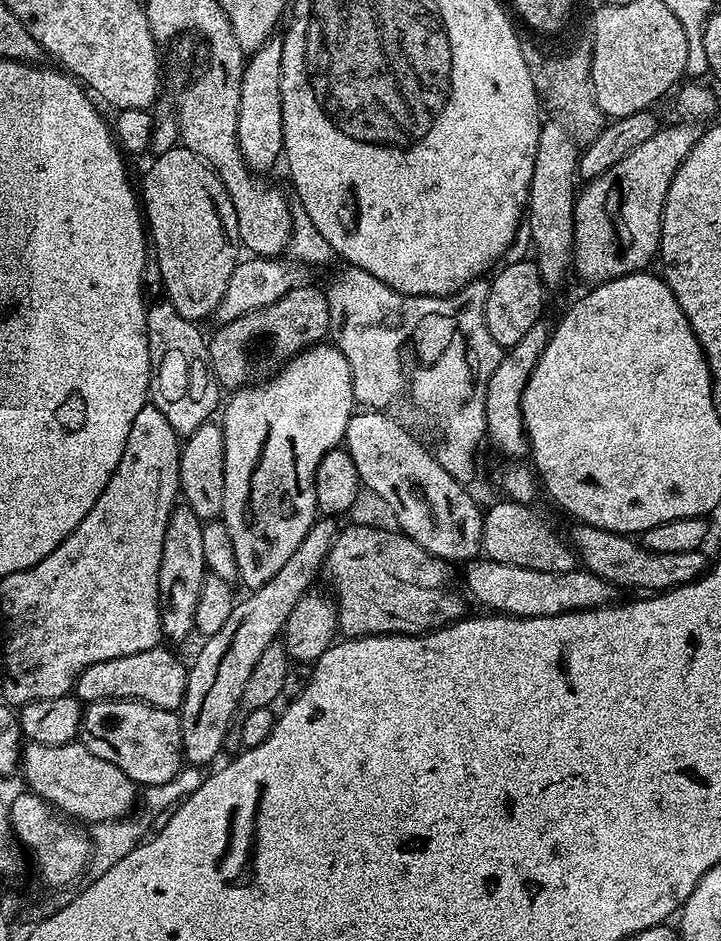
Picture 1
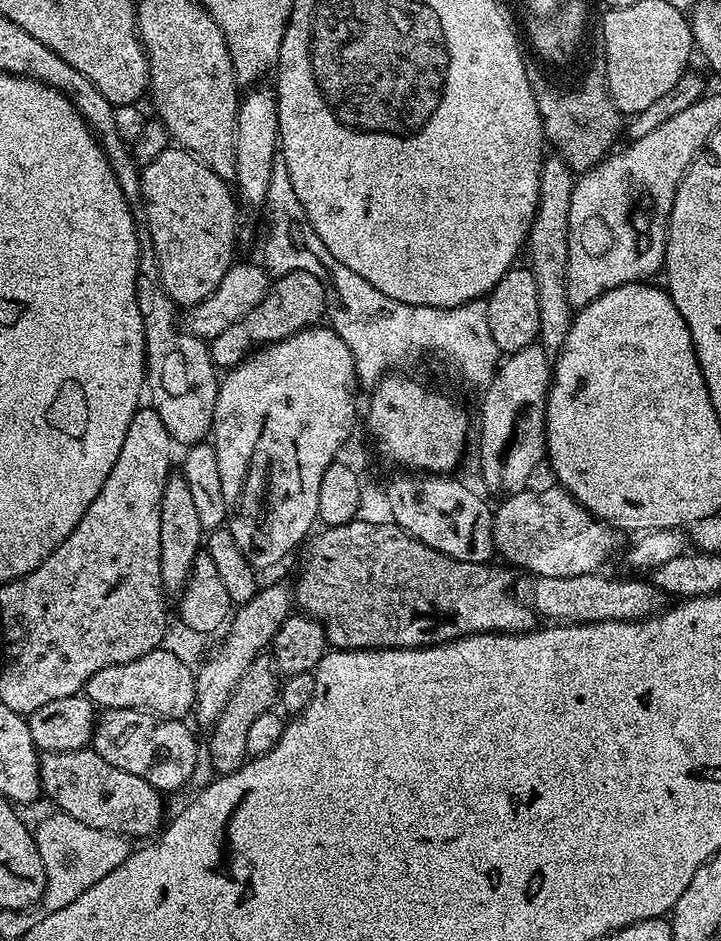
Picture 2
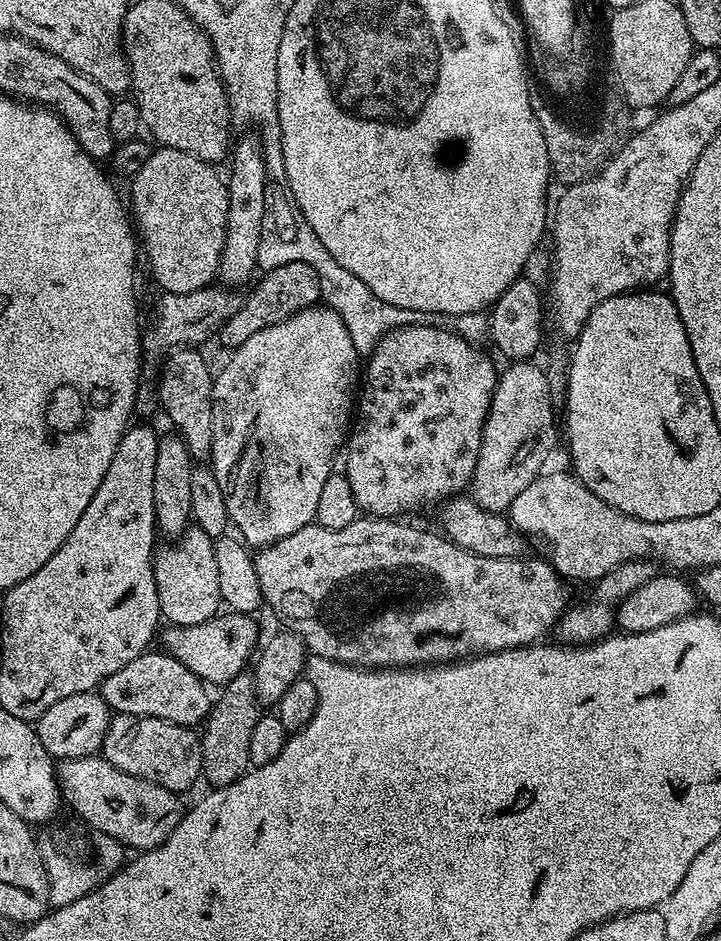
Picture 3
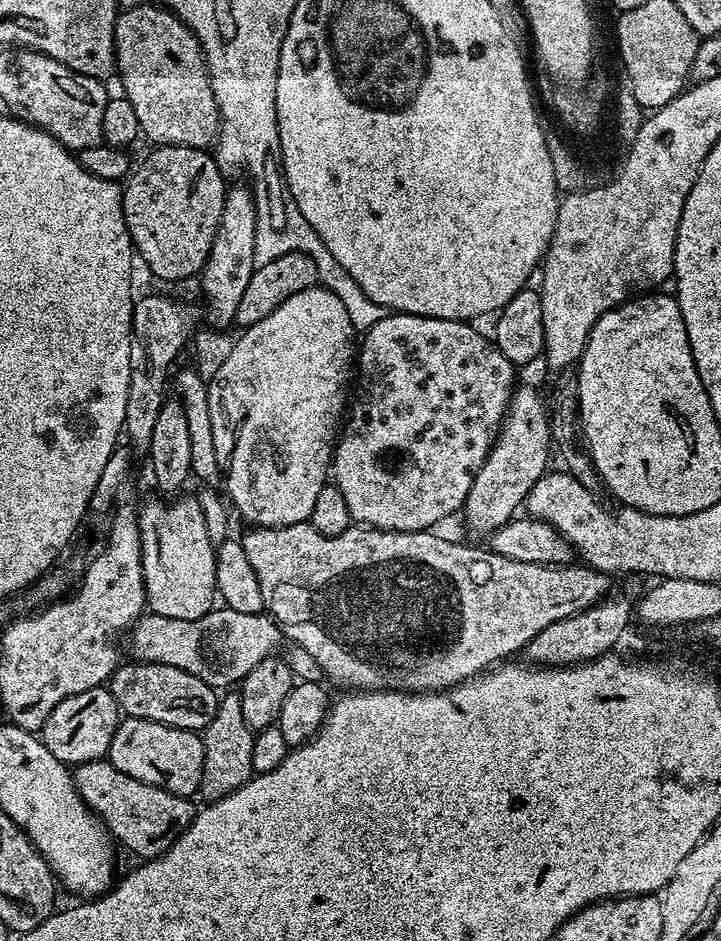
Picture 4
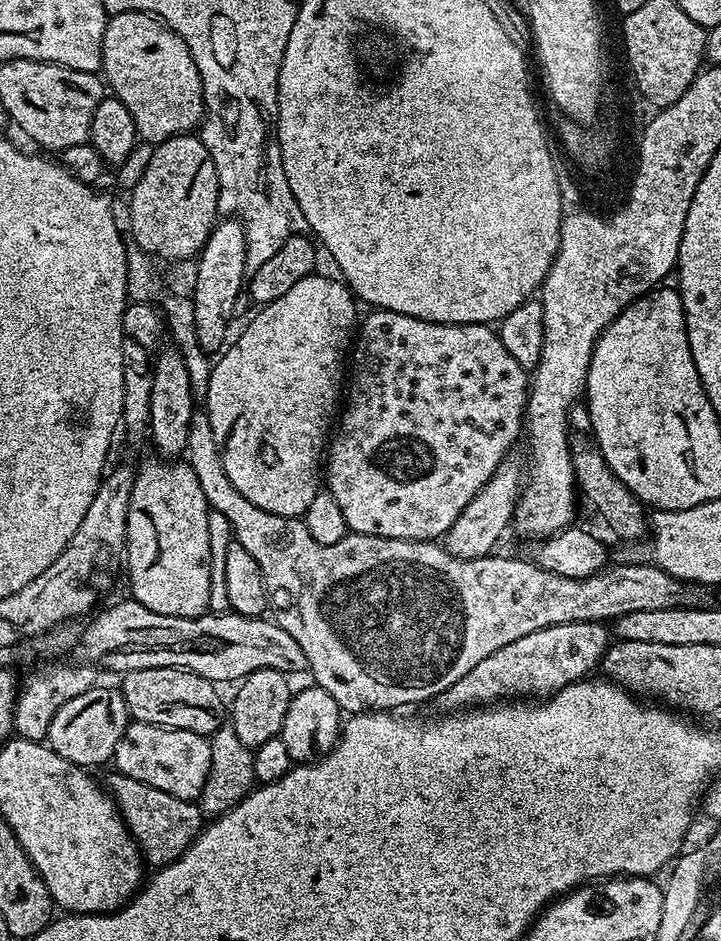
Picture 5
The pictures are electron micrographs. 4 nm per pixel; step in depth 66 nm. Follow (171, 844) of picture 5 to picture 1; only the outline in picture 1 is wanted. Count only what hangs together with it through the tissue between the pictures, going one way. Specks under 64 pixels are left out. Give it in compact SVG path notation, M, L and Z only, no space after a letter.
M79 742L62 746L25 743L20 754L19 771L22 776L24 772L27 791L48 801L65 817L88 826L123 820L138 804L138 785L122 774L114 762L90 754L90 750Z

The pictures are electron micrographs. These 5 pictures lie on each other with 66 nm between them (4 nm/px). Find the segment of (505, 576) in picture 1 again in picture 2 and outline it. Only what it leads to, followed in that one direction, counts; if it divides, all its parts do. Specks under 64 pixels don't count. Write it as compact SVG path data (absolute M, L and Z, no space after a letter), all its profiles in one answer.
M603 571L574 574L574 578L535 577L528 588L527 603L537 617L565 624L597 624L603 620L645 620L666 607L666 593L644 578L611 580Z

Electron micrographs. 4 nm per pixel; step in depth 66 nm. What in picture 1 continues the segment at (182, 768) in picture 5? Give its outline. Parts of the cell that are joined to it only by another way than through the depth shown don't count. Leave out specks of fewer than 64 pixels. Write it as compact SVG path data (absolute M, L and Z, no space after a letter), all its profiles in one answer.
M99 700L87 705L80 717L78 740L90 754L114 762L122 774L144 788L170 782L186 764L179 715L137 700Z

